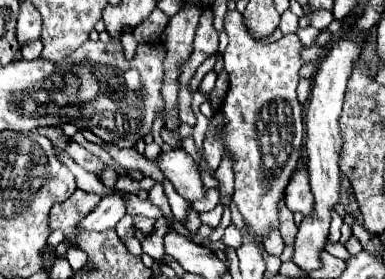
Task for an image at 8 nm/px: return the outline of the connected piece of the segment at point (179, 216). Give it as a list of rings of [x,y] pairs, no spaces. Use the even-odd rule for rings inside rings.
[[[165,181],[163,187],[165,187],[165,195],[167,195],[167,199],[169,199],[169,205],[171,205],[171,211],[173,211],[175,219],[177,219],[179,223],[185,223],[189,209],[193,209],[191,203],[189,203],[189,201],[181,201],[179,195],[177,195],[177,191],[171,187],[169,181]]]

